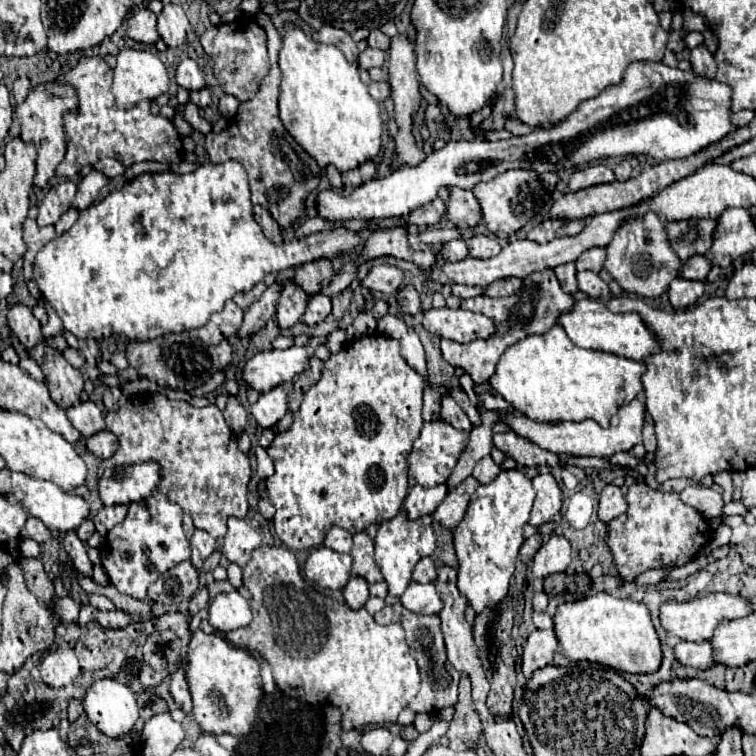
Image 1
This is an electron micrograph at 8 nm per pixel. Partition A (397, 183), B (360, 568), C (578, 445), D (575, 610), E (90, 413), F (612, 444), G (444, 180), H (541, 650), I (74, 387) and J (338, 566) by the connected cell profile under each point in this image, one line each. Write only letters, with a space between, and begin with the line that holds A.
A G
B
C F
D
E
H
I
J

